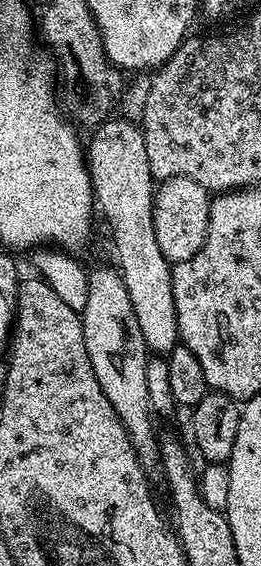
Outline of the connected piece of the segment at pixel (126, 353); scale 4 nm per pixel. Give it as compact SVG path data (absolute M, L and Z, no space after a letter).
M113 266L98 267L88 275L88 301L80 312L82 332L84 333L84 349L88 349L88 361L92 361L92 373L96 381L100 381L100 389L104 389L104 397L112 401L112 409L116 409L116 417L124 425L130 435L132 429L156 429L148 401L148 381L144 378L144 369L148 352L144 335L140 333L140 325L136 322L136 313L132 313L132 301L128 301L128 289L124 289L124 281Z

